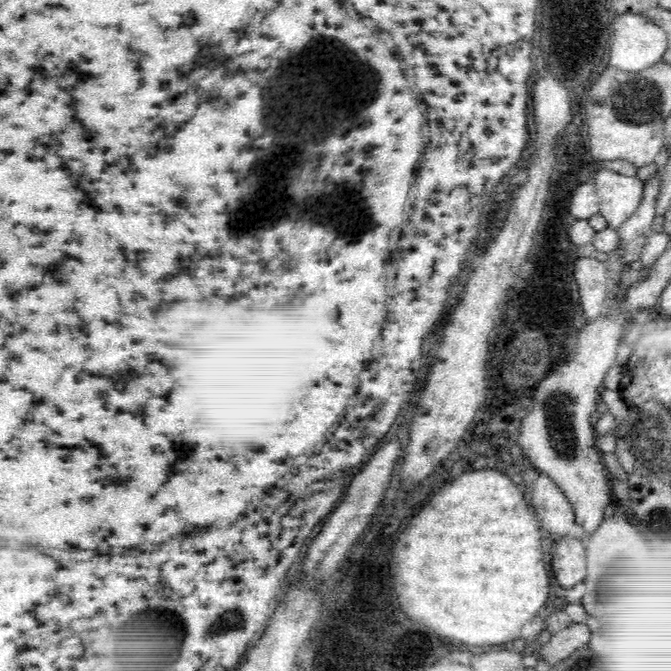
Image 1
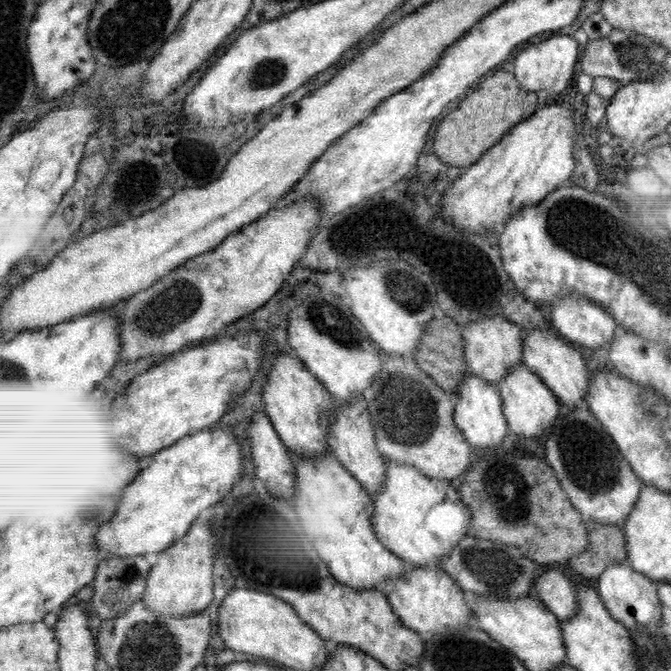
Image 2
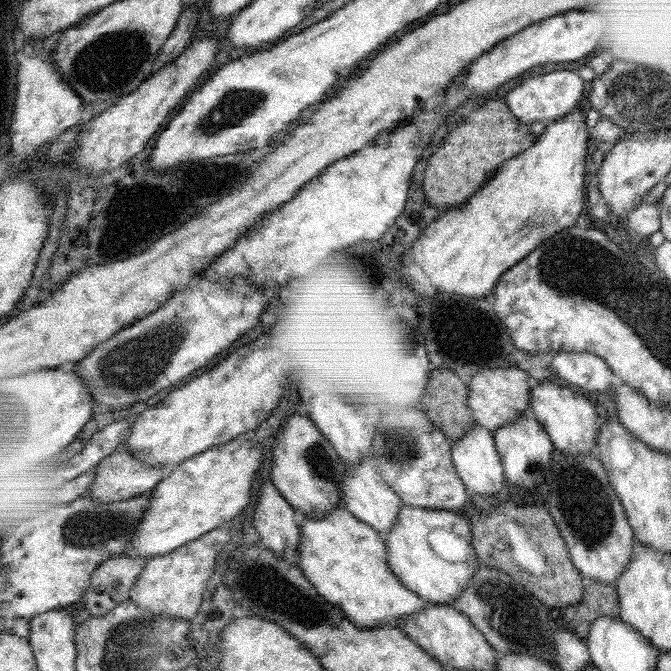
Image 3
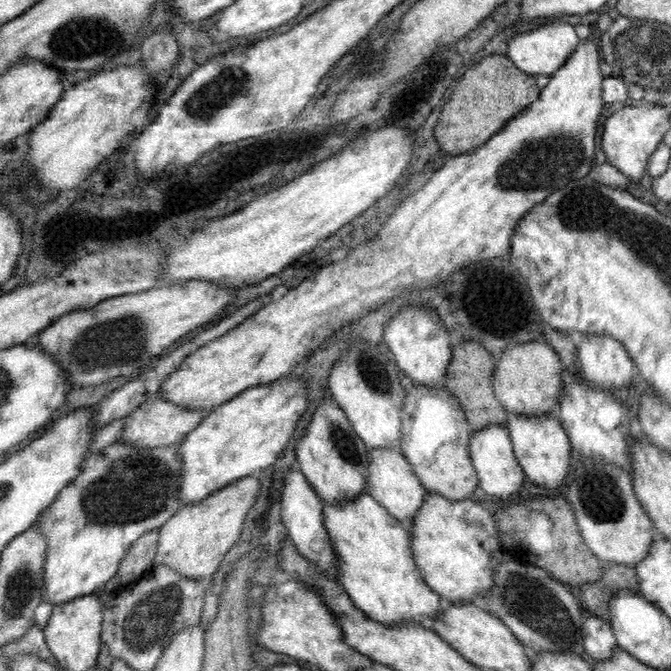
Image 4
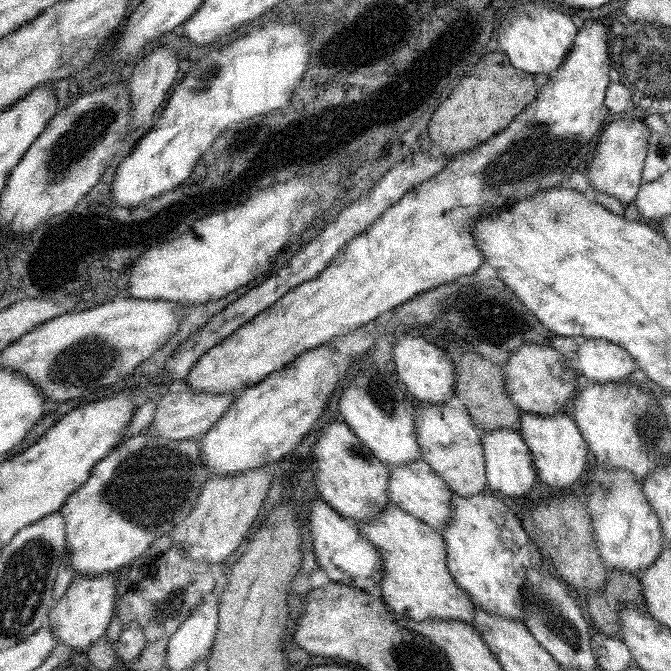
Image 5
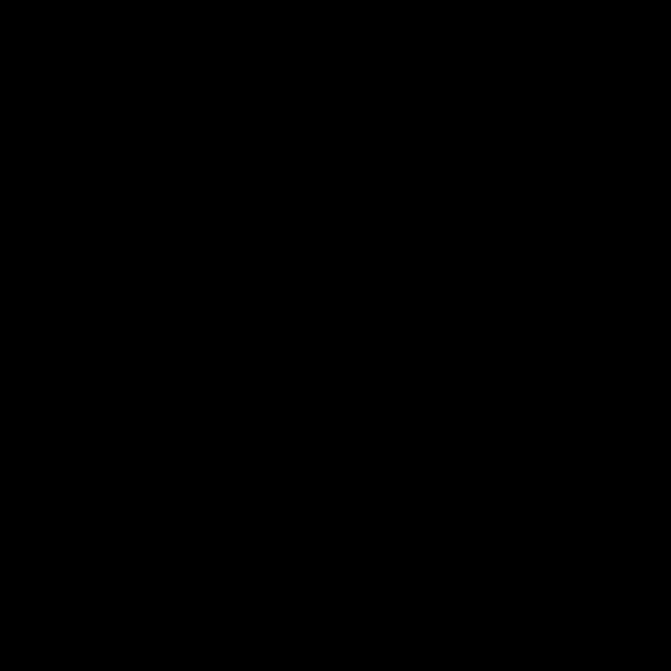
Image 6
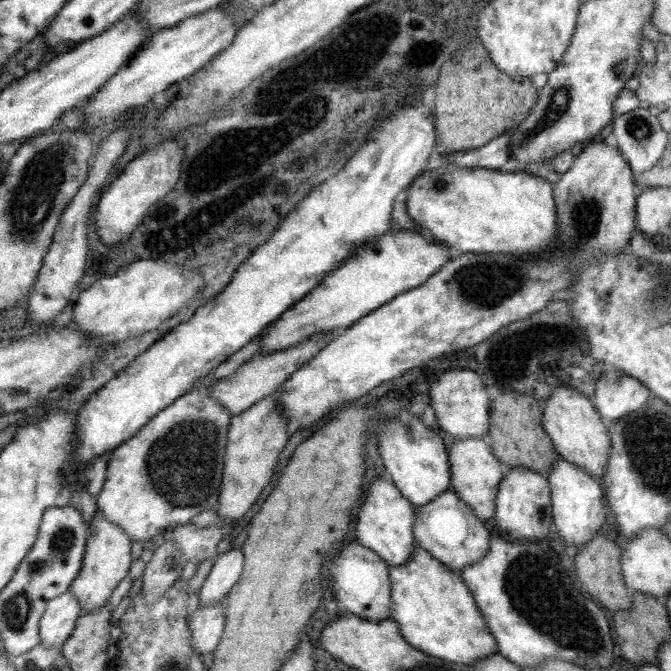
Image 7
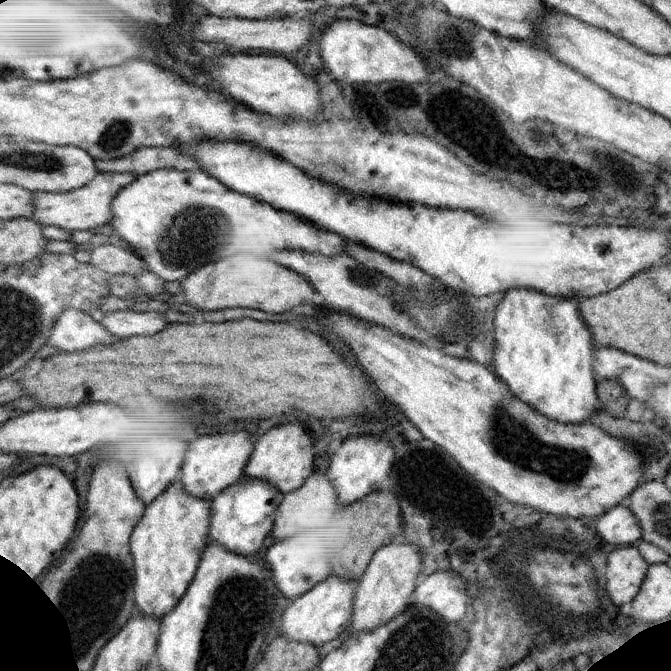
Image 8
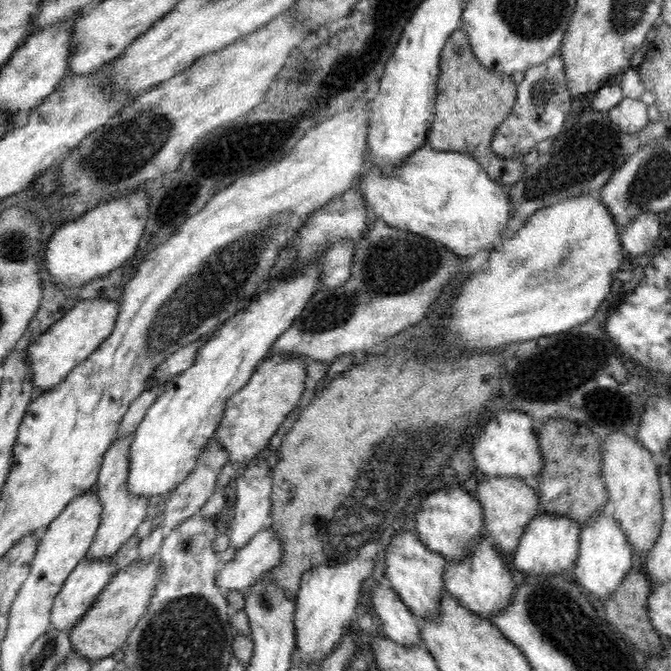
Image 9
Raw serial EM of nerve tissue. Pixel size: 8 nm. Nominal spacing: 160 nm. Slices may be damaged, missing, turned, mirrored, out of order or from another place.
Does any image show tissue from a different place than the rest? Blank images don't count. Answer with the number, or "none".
1

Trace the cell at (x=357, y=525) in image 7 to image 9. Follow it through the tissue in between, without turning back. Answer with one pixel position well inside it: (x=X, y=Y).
(x=415, y=573)

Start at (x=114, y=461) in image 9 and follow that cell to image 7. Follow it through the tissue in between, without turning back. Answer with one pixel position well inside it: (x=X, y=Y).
(x=108, y=562)

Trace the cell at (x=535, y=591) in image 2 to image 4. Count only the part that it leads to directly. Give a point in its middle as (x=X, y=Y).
(x=599, y=644)

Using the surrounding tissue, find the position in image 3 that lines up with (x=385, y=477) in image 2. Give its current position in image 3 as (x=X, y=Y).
(x=376, y=505)

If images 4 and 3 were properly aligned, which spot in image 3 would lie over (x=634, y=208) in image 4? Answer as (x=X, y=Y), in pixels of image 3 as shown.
(x=619, y=258)

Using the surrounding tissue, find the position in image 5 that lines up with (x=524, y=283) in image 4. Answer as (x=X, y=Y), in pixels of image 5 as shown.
(x=507, y=288)

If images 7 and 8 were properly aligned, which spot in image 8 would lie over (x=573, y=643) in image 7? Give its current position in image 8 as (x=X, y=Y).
(x=208, y=658)

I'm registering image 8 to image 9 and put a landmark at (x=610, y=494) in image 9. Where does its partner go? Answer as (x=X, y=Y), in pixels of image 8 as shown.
(x=354, y=602)

